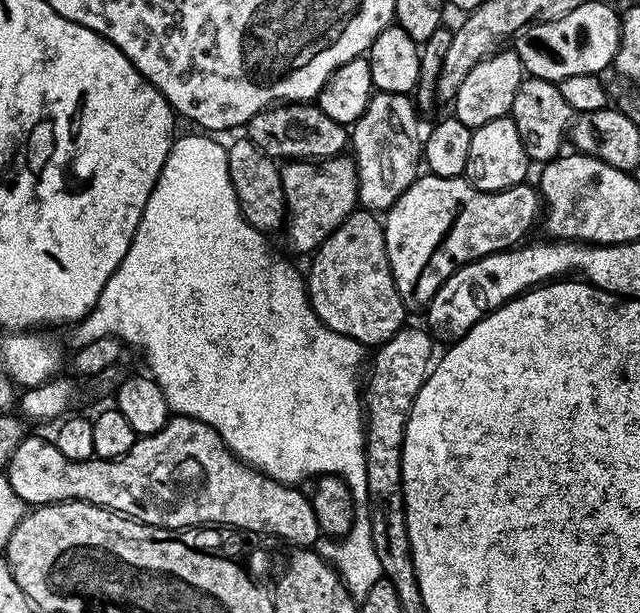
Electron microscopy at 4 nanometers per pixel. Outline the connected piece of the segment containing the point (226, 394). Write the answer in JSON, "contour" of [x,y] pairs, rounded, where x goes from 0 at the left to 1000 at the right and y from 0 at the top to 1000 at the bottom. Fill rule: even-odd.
{"contour":[[[305,215],[306,219],[294,219],[289,225],[277,223],[269,233],[266,248],[259,254],[259,261],[253,268],[253,281],[247,287],[247,294],[241,300],[241,307],[234,313],[234,326],[228,326],[228,339],[222,346],[222,359],[216,365],[216,372],[209,378],[209,392],[203,398],[203,405],[197,411],[197,418],[191,418],[191,431],[178,444],[178,450],[172,450],[172,457],[166,457],[166,470],[159,470],[159,483],[153,483],[153,489],[144,498],[144,507],[127,524],[117,527],[113,545],[114,566],[123,568],[141,561],[147,555],[159,555],[161,551],[186,551],[194,560],[195,566],[213,571],[220,571],[225,576],[225,584],[231,589],[230,608],[239,620],[250,628],[253,639],[259,646],[259,659],[264,670],[270,677],[286,679],[289,682],[308,682],[311,688],[319,688],[325,695],[333,695],[341,705],[341,711],[347,711],[347,718],[356,726],[367,746],[377,754],[386,754],[389,760],[406,768],[408,773],[422,777],[431,786],[445,790],[470,790],[483,780],[492,783],[502,773],[527,773],[536,786],[550,799],[553,816],[561,816],[563,832],[569,832],[569,773],[572,770],[572,744],[569,742],[569,666],[566,661],[566,604],[563,610],[563,595],[570,595],[572,591],[572,566],[559,555],[553,555],[547,548],[534,548],[528,542],[522,542],[516,535],[509,535],[509,529],[503,529],[503,522],[497,522],[497,515],[489,509],[488,498],[481,488],[481,470],[478,454],[473,445],[469,447],[450,427],[436,427],[434,423],[425,421],[425,414],[419,409],[419,395],[408,377],[394,370],[386,359],[378,352],[375,334],[372,333],[372,320],[366,313],[366,300],[359,294],[359,274],[356,272],[356,246],[352,233],[336,232],[336,223],[327,222],[319,215]]]}

